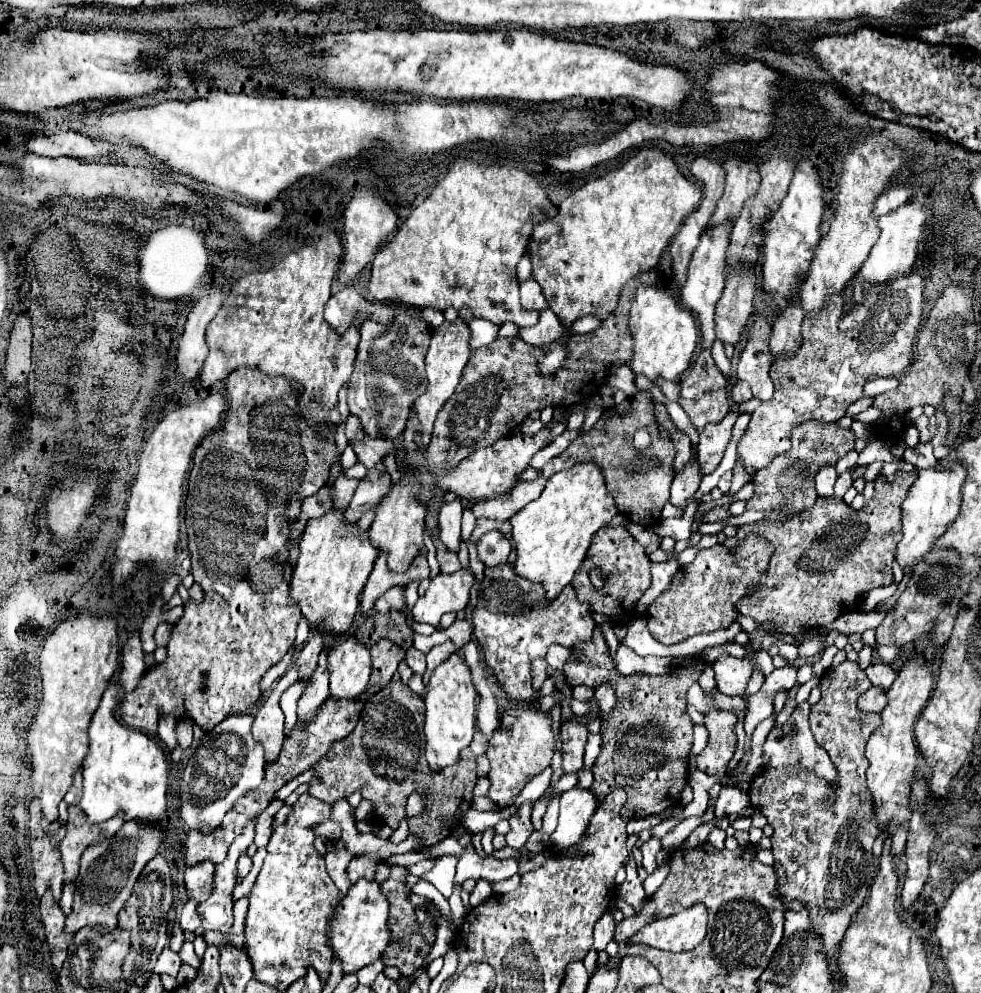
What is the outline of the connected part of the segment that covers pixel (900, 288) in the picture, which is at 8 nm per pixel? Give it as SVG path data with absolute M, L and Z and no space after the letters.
M904 273L896 277L896 281L887 284L867 284L864 301L855 304L852 297L852 281L840 293L834 293L816 315L806 315L802 321L802 345L792 353L780 353L770 369L770 377L774 381L774 397L770 401L762 401L760 407L752 413L748 429L744 431L738 443L738 459L750 475L756 475L760 469L772 463L774 457L786 453L790 449L790 431L796 425L806 421L840 421L846 415L846 409L864 395L866 381L876 377L900 377L914 359L914 343L922 323L922 307L924 307L924 279L916 273Z

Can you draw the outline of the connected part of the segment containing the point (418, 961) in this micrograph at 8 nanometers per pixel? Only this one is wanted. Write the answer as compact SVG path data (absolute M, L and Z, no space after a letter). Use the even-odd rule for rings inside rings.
M392 865L390 877L382 883L382 891L390 901L390 931L392 931L392 941L388 945L388 949L384 951L382 963L384 965L396 965L404 977L412 977L416 975L416 971L422 967L424 959L428 957L428 953L432 951L432 945L428 945L420 935L420 925L416 925L416 911L418 907L408 899L412 895L412 885L404 883L406 877L410 875L410 871L402 865ZM400 887L406 887L406 891L400 891Z

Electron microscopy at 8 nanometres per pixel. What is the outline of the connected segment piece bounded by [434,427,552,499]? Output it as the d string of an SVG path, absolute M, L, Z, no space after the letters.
M548 427L540 429L532 437L522 435L522 433L514 433L514 435L502 437L500 441L496 441L496 445L492 445L488 449L478 449L476 453L468 455L460 463L458 469L444 471L444 473L438 471L438 475L434 475L434 481L438 479L438 485L442 489L450 489L462 499L484 499L484 497L494 499L500 495L508 495L512 491L512 487L516 487L516 483L520 481L518 475L530 467L532 457L550 443L552 443L552 433Z

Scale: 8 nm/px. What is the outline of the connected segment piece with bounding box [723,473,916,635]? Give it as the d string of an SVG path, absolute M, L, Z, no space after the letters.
M904 473L898 485L896 479L880 475L874 497L860 511L852 511L842 499L818 497L812 509L804 509L792 517L742 525L737 535L727 538L723 545L734 547L748 529L764 533L776 545L776 553L764 581L760 581L750 597L738 601L736 609L758 623L774 625L780 633L800 635L856 609L860 597L872 587L892 583L892 561L896 541L900 541L900 505L914 479L916 473Z

